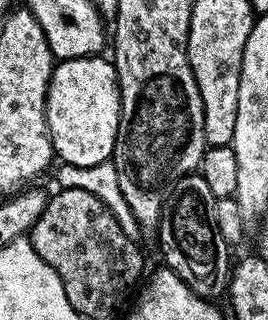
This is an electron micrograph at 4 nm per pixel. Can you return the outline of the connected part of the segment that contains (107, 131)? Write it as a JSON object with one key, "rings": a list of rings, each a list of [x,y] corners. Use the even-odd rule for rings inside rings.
{"rings":[[[87,55],[81,59],[62,59],[53,66],[44,116],[48,122],[48,135],[52,138],[53,152],[61,164],[86,167],[111,160],[116,147],[116,134],[120,124],[120,84],[116,81],[116,68],[104,57]]]}

